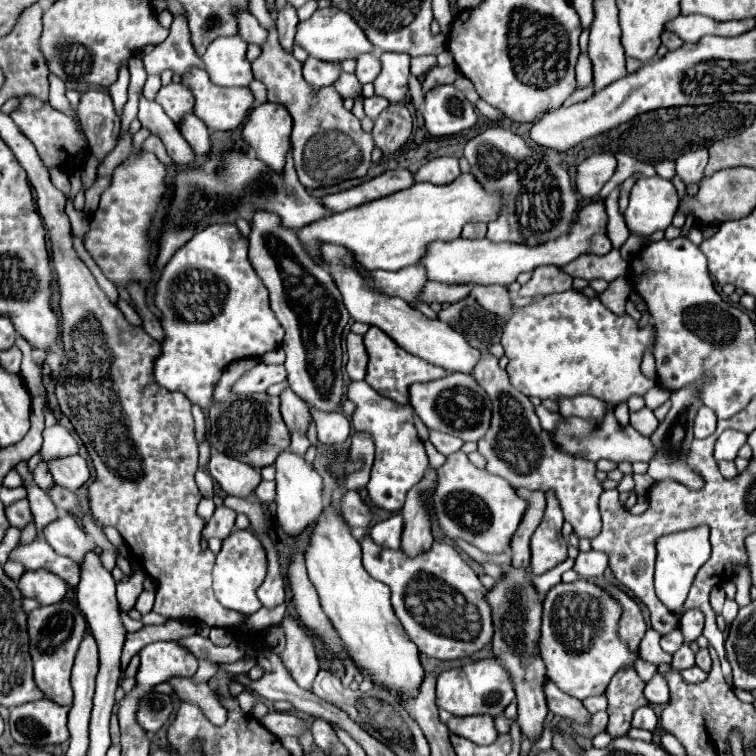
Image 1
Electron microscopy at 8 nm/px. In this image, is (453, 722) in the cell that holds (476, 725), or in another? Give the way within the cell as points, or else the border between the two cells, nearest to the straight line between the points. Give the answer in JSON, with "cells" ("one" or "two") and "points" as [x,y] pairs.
{"cells":"one","points":[[476,724]]}

